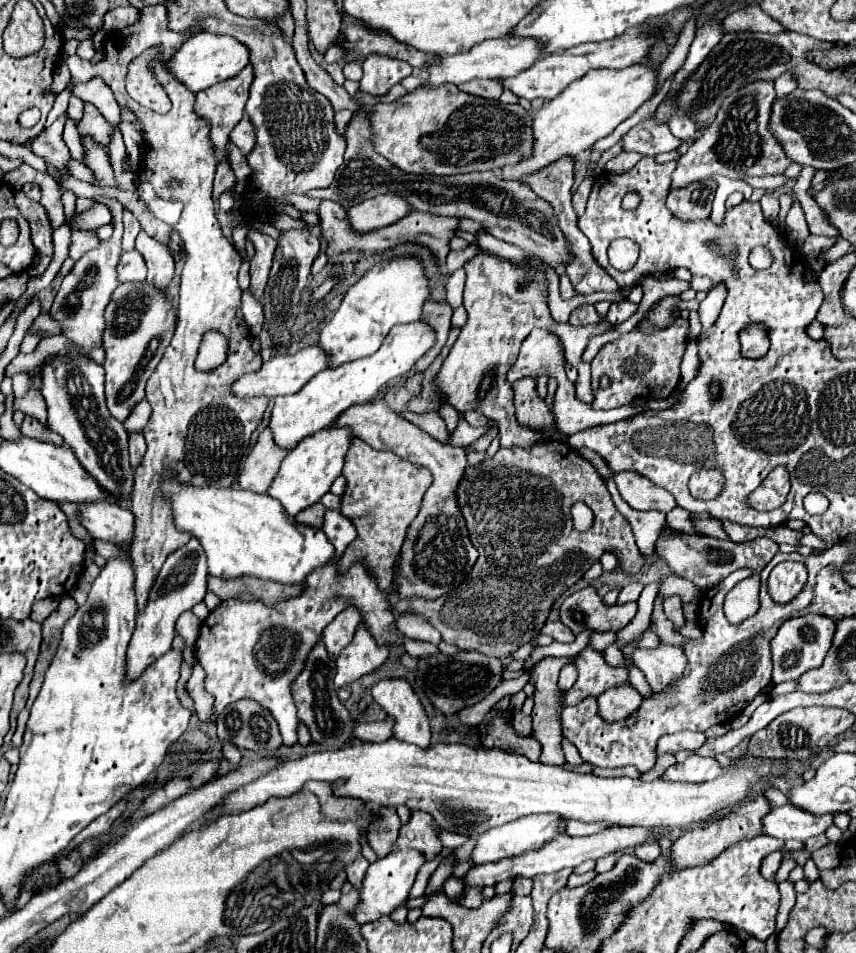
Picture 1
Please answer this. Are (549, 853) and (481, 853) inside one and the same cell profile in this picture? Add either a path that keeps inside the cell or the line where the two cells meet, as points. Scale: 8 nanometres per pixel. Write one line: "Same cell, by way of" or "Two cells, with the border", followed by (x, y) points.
Two cells, with the border (476, 866), (497, 862), (513, 855), (520, 855), (520, 852), (534, 851), (536, 848), (543, 847), (548, 840), (552, 839), (552, 836), (559, 833)

